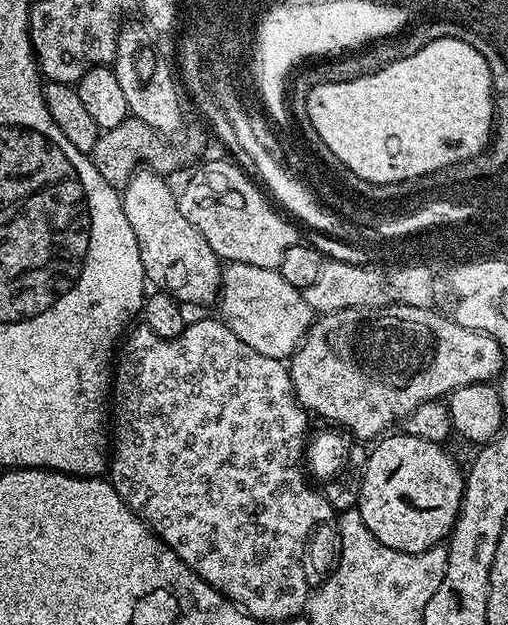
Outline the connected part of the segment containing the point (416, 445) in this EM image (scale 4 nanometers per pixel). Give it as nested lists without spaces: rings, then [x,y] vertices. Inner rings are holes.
[[[396,432],[381,436],[367,454],[358,512],[378,543],[403,553],[421,553],[451,534],[464,498],[465,474],[441,442]]]

